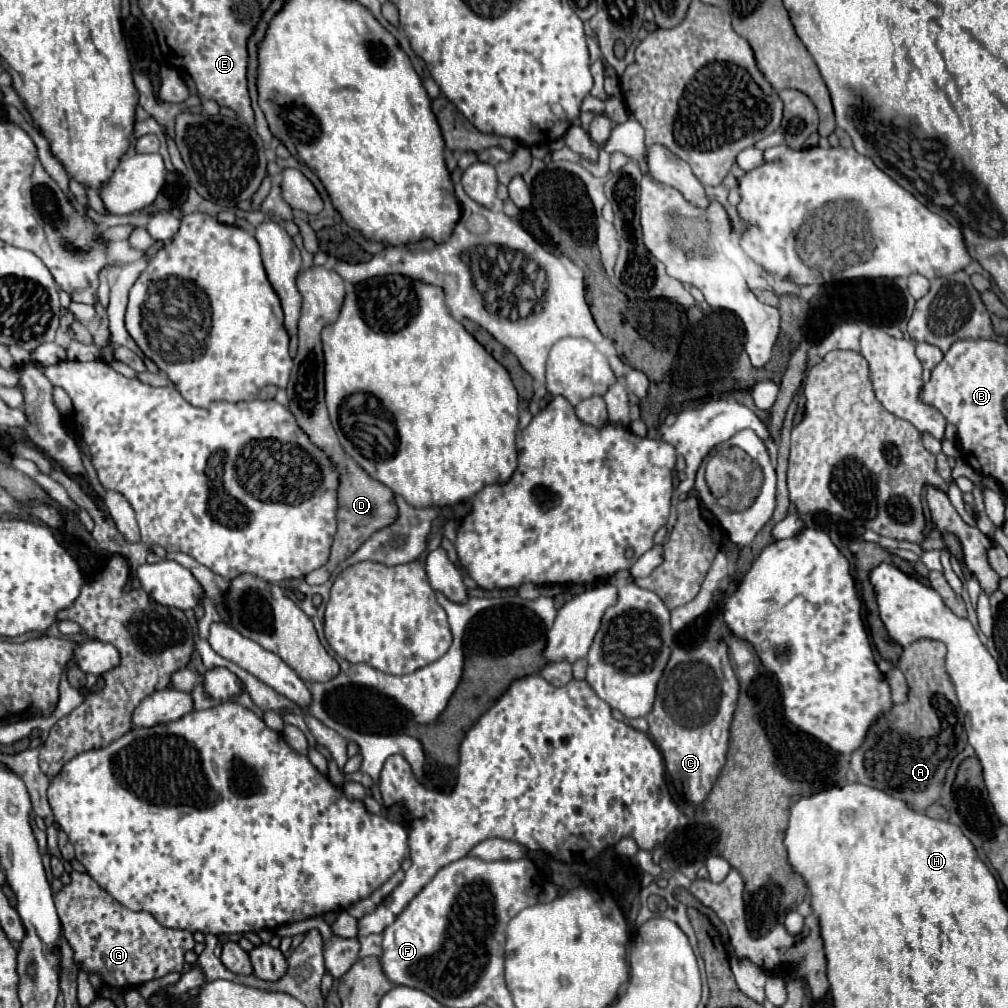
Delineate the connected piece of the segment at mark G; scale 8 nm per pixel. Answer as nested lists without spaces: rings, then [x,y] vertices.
[[[72,871],[70,877],[72,877],[72,883],[64,885],[64,889],[54,897],[54,903],[56,903],[56,911],[64,927],[66,939],[74,949],[74,959],[78,967],[86,969],[88,973],[100,973],[104,983],[108,983],[110,987],[118,987],[118,989],[138,987],[144,981],[158,979],[172,971],[182,971],[182,957],[194,945],[190,931],[162,927],[150,913],[144,913],[144,911],[134,913],[126,909],[86,873]]]

